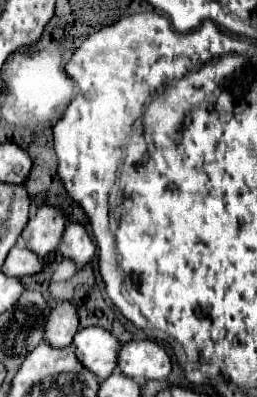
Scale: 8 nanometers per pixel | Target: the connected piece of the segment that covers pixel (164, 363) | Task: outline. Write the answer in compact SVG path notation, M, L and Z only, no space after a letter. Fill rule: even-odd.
M133 340L119 350L119 370L135 380L163 380L171 372L171 358L155 340Z

